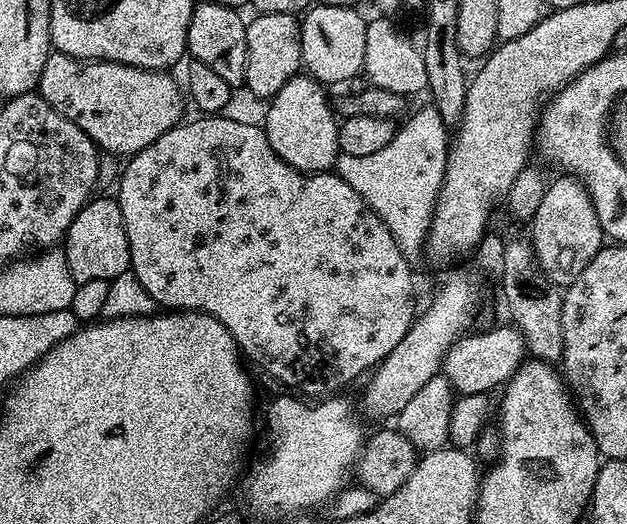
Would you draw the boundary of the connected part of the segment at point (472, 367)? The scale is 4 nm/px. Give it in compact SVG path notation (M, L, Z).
M511 325L492 327L489 331L472 334L465 334L464 338L446 353L442 374L450 381L453 392L461 396L488 395L495 387L503 388L521 363L525 362L524 338L520 335L520 330Z

